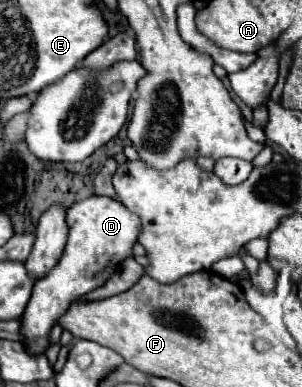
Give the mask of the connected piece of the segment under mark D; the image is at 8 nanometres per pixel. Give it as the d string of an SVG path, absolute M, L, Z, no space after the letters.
M92 195L82 201L76 201L66 215L70 235L62 257L56 267L42 279L36 281L32 299L22 315L22 333L28 343L26 349L34 351L34 355L44 353L48 347L48 335L54 327L56 319L66 313L72 301L90 293L94 287L100 287L108 281L108 277L118 269L118 265L132 257L132 247L138 241L140 219L138 215L126 211L118 199Z

